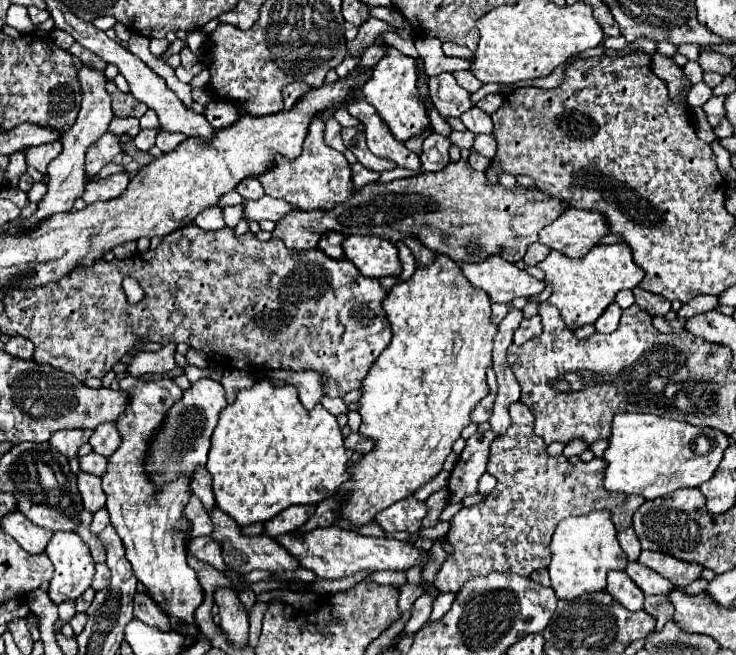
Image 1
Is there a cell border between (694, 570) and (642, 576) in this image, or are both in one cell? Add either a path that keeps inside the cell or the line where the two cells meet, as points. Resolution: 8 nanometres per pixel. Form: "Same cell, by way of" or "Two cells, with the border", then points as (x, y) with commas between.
Two cells, with the border (638, 560), (640, 563), (646, 564), (646, 567), (650, 567), (650, 569), (659, 573), (662, 577), (668, 579), (675, 588)

